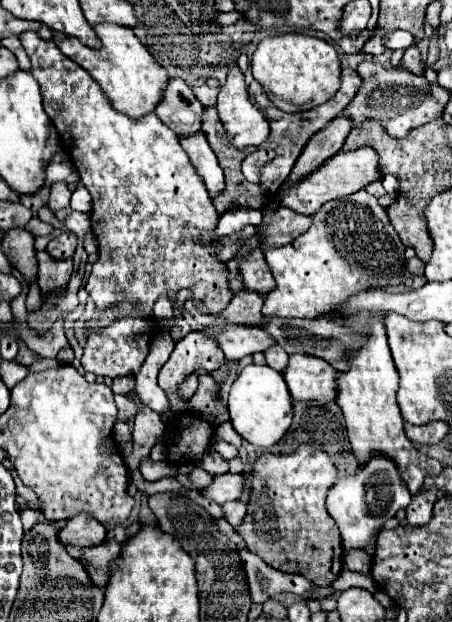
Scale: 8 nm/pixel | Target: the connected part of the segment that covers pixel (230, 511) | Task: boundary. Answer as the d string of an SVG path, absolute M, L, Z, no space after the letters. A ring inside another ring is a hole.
M229 501L229 503L223 503L223 511L225 511L225 519L227 519L233 527L237 527L237 525L241 525L241 521L245 519L247 503Z

